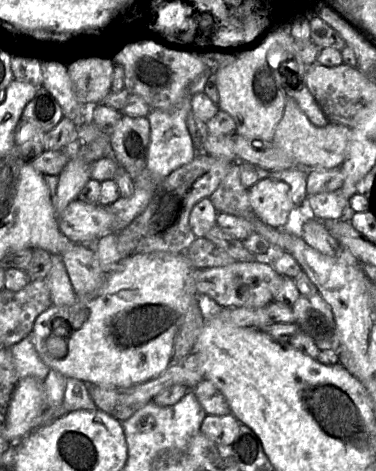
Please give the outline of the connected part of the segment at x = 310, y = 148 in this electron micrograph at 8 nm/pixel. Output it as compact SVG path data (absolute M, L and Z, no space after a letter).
M289 100L271 142L290 155L300 167L310 170L340 167L347 157L350 140L351 128L333 122L317 127L310 122L294 100Z

